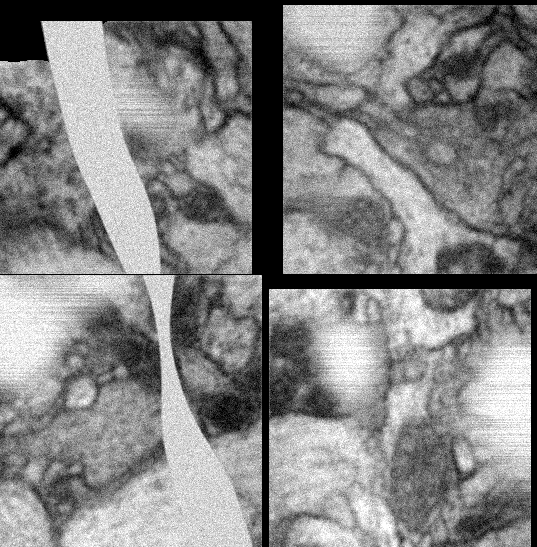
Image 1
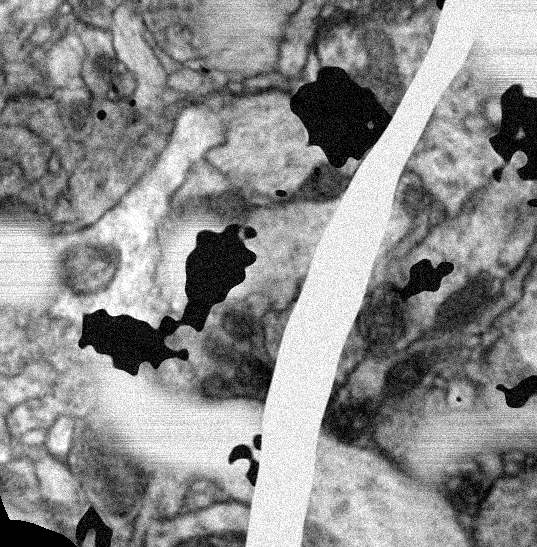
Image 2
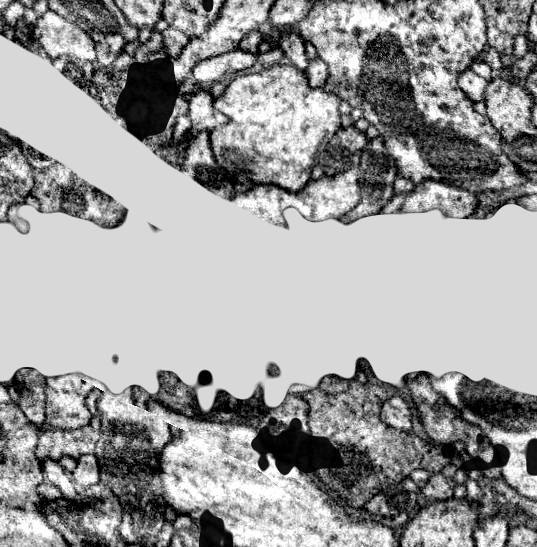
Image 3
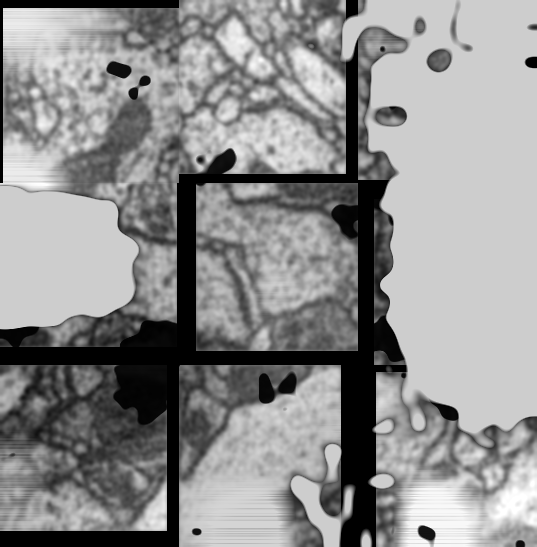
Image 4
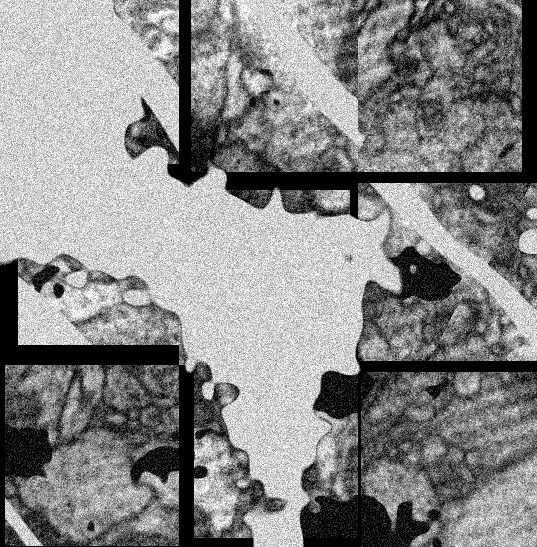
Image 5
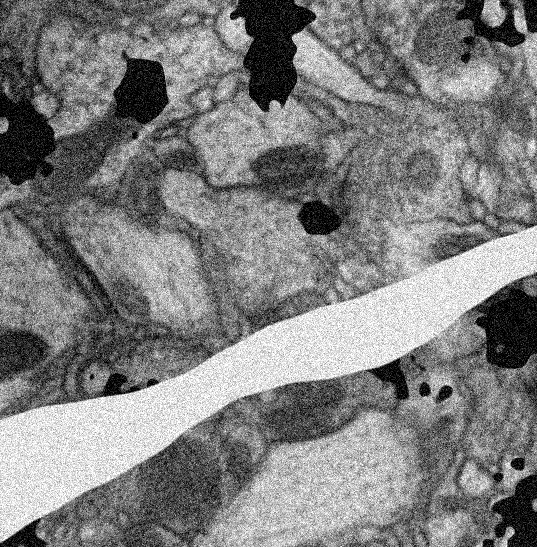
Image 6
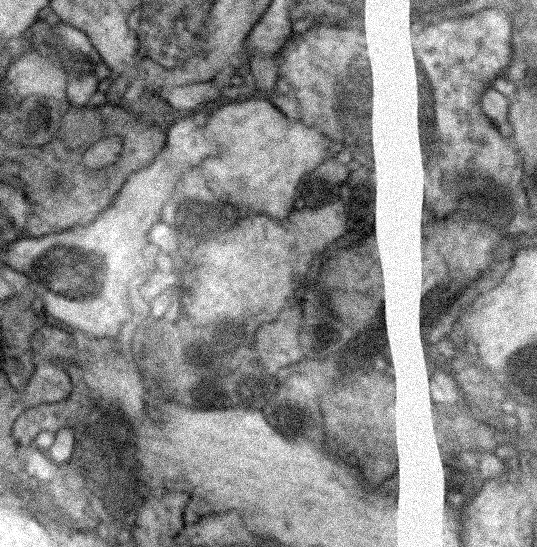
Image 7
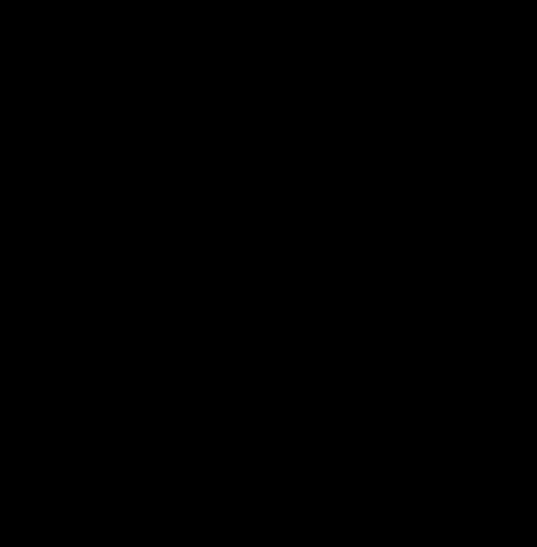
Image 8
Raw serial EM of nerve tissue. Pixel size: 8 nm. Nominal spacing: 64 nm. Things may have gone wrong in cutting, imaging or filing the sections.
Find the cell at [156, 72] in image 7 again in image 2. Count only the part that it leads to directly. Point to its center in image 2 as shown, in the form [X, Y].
[170, 65]

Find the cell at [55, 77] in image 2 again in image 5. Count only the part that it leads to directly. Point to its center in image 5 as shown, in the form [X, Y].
[437, 46]

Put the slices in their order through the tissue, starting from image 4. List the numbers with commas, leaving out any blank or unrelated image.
4, 6, 3, 7, 1, 2, 5

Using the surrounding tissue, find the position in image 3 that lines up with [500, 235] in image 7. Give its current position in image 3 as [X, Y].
[486, 189]

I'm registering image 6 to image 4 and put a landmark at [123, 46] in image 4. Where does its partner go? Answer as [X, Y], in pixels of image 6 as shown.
[129, 45]

